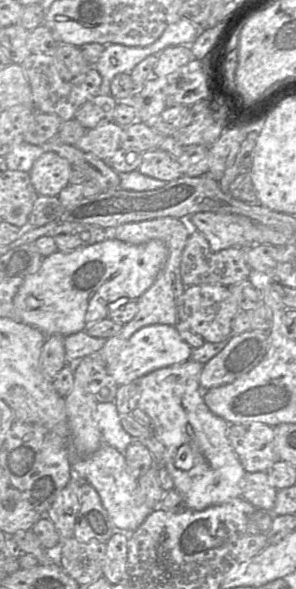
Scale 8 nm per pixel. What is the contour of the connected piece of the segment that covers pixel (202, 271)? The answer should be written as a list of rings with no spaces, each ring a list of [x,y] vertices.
[[[199,231],[191,233],[182,253],[180,274],[183,284],[232,286],[247,279],[252,271],[246,260],[246,249],[230,247],[220,251],[212,251],[206,237]]]

